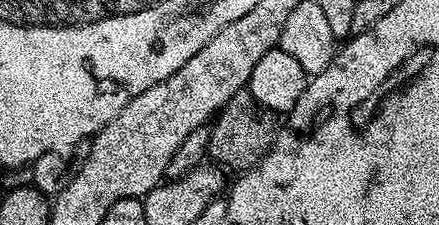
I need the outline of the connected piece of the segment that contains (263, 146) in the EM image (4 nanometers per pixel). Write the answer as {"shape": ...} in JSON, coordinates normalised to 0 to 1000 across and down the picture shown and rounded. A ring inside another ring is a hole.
{"shape":[[[569,400],[542,404],[478,551],[481,604],[472,649],[472,689],[519,764],[551,769],[569,742],[585,738],[604,702],[617,662],[617,640],[631,613],[626,529],[631,529],[629,498],[592,467],[576,436]]]}

